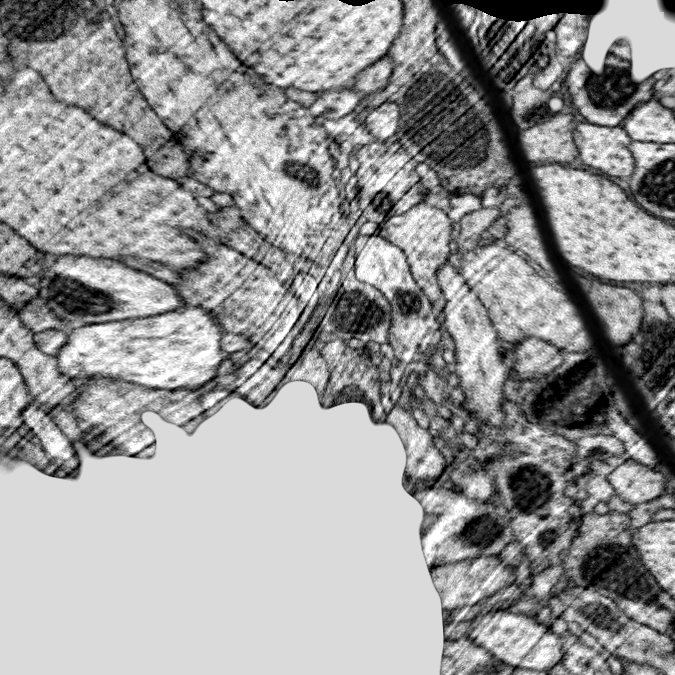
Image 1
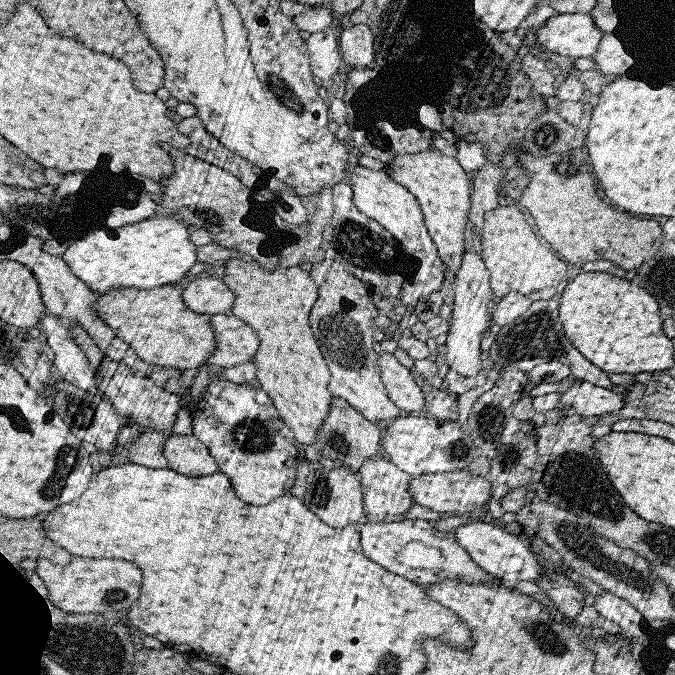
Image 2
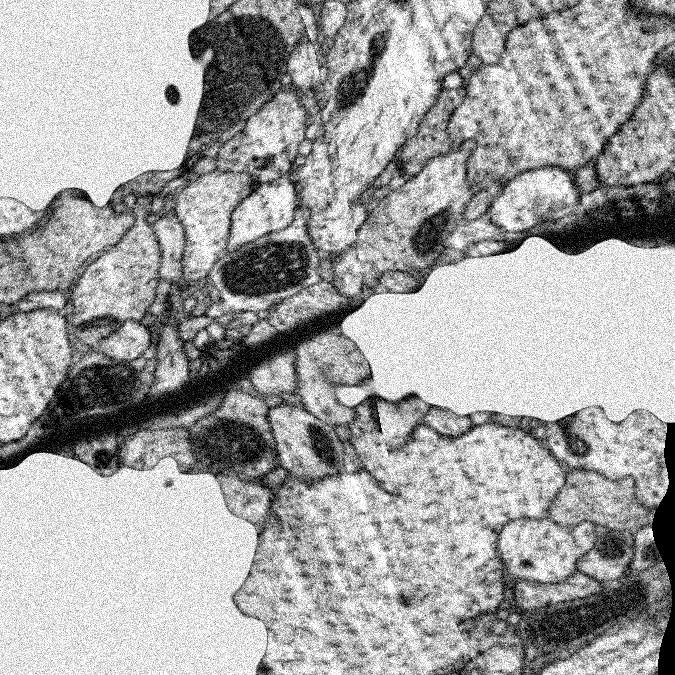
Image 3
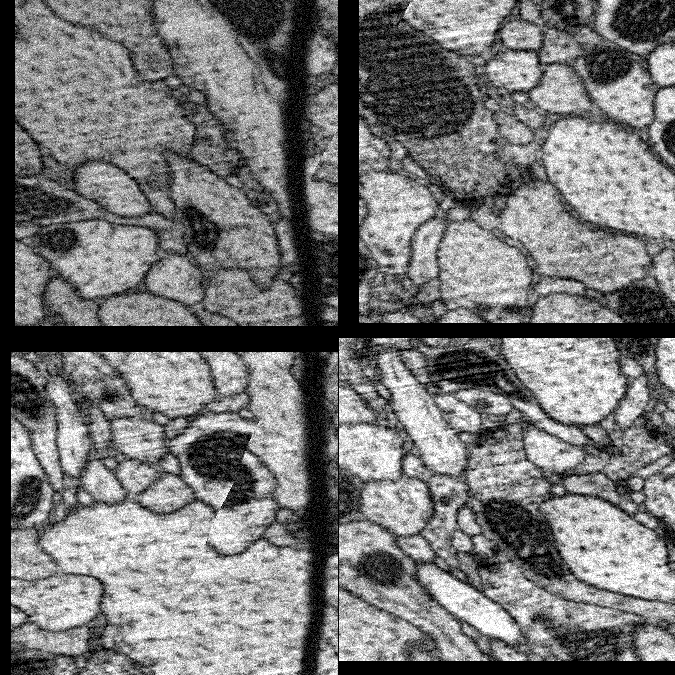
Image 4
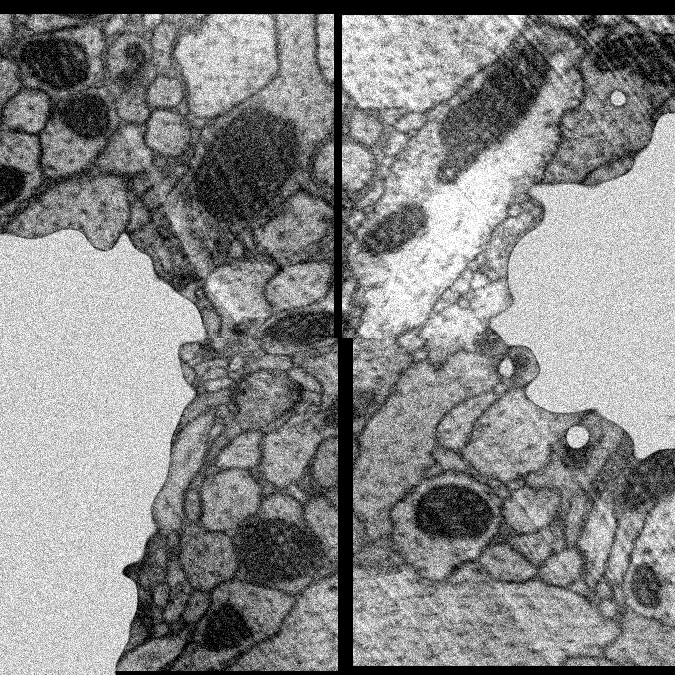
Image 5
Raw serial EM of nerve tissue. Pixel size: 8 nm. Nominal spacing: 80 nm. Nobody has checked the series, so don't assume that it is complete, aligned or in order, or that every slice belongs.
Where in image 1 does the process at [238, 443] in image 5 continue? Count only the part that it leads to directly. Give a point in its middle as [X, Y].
[416, 451]

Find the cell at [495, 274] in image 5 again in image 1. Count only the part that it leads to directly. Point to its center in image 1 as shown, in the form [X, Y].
[237, 232]

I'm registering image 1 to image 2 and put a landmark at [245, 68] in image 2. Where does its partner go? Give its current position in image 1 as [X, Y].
[268, 156]

